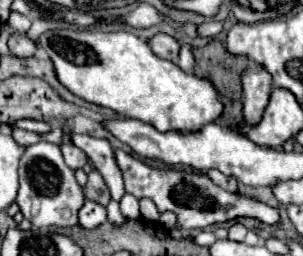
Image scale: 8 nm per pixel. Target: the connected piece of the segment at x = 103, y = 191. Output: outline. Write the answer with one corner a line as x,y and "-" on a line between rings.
92,170
88,174
88,182
84,186
84,192
86,192
86,198
92,200
92,202
98,202
102,206
108,206
110,202
110,192
108,192
108,186
104,182
104,178
100,176
100,172

